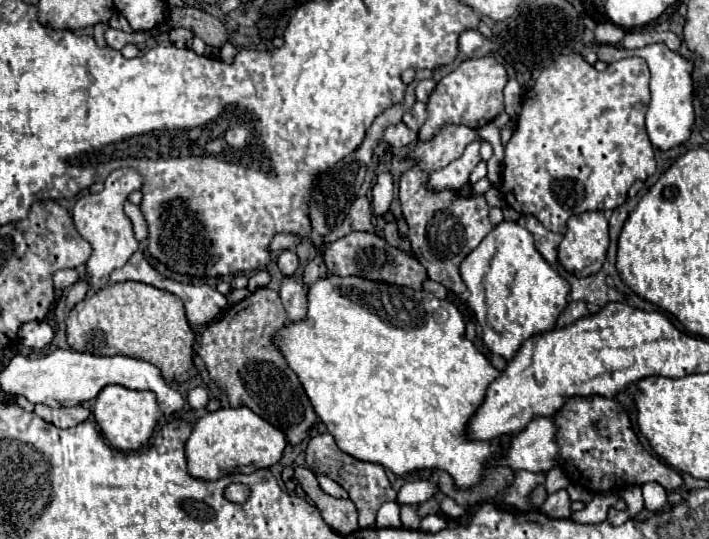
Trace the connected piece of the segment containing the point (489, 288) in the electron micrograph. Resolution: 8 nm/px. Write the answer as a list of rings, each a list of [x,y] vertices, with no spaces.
[[[503,221],[461,263],[461,277],[469,289],[467,303],[483,329],[485,345],[511,359],[523,341],[535,333],[551,331],[567,305],[569,283],[535,249],[533,235],[513,221]]]

